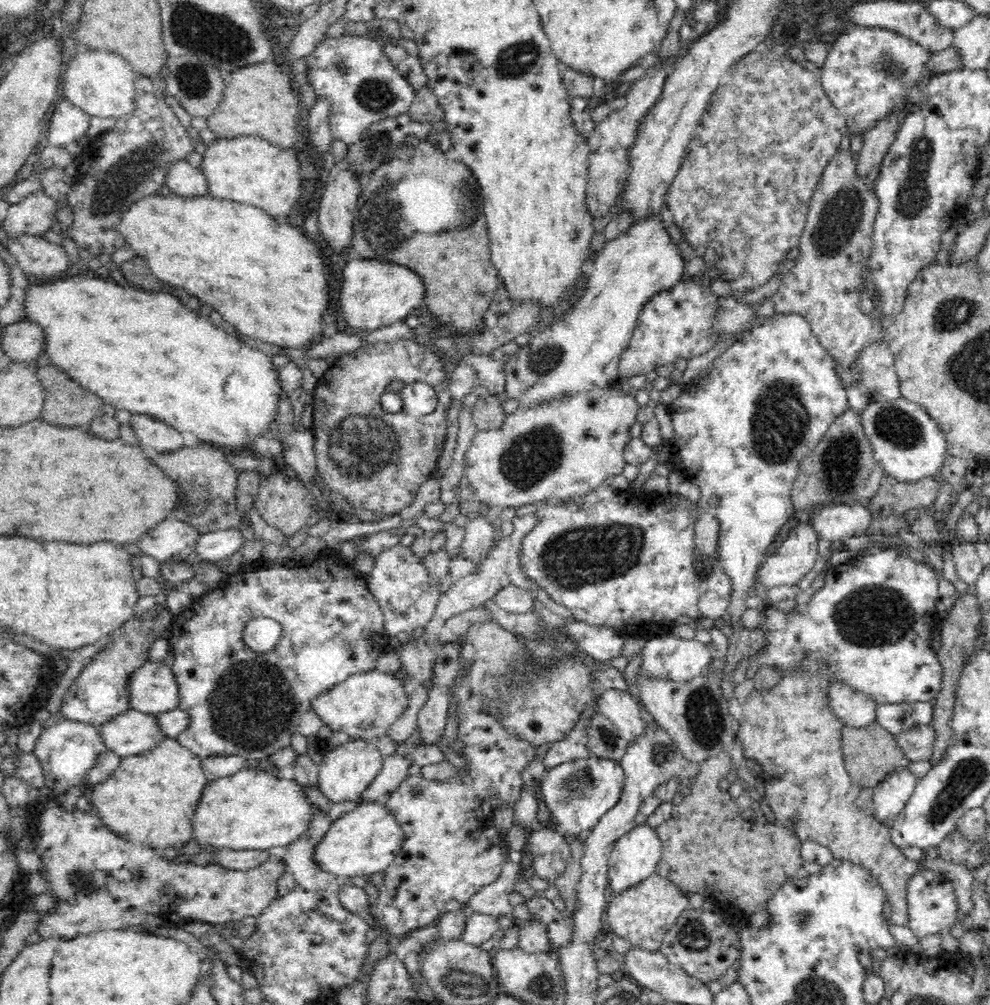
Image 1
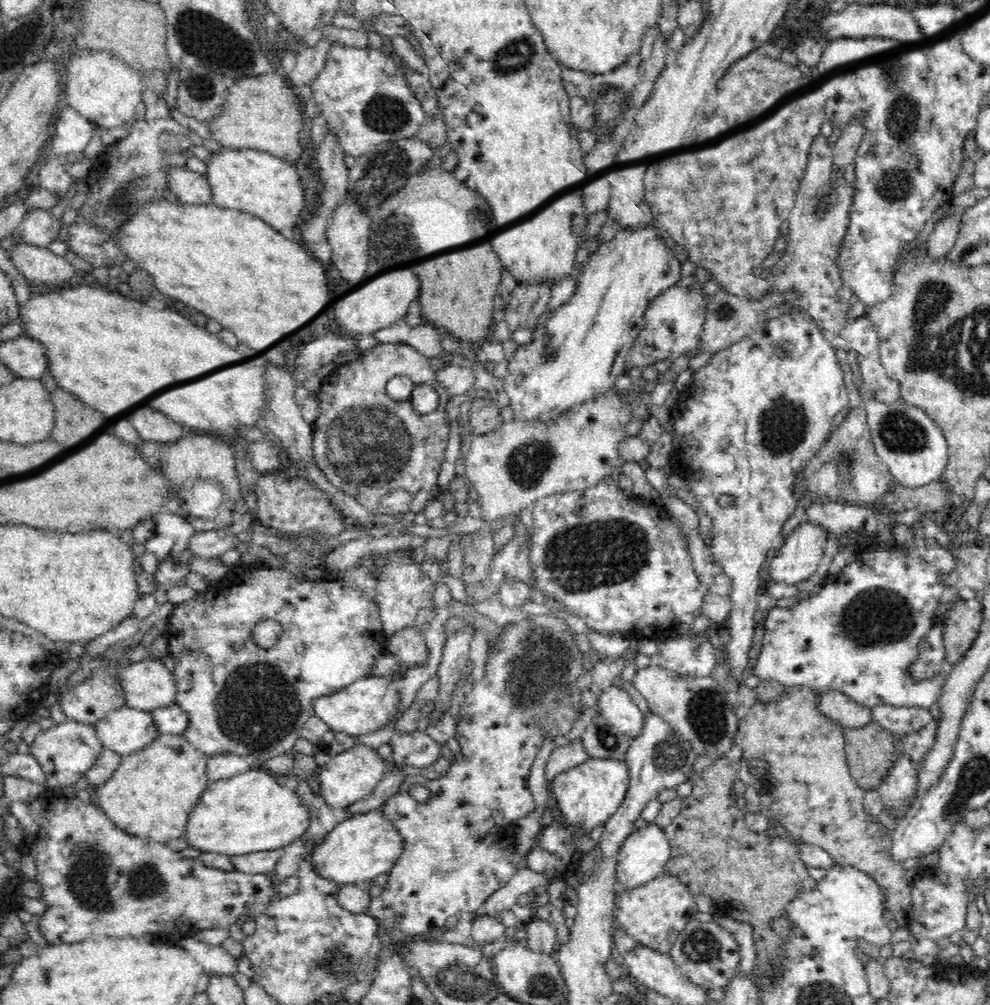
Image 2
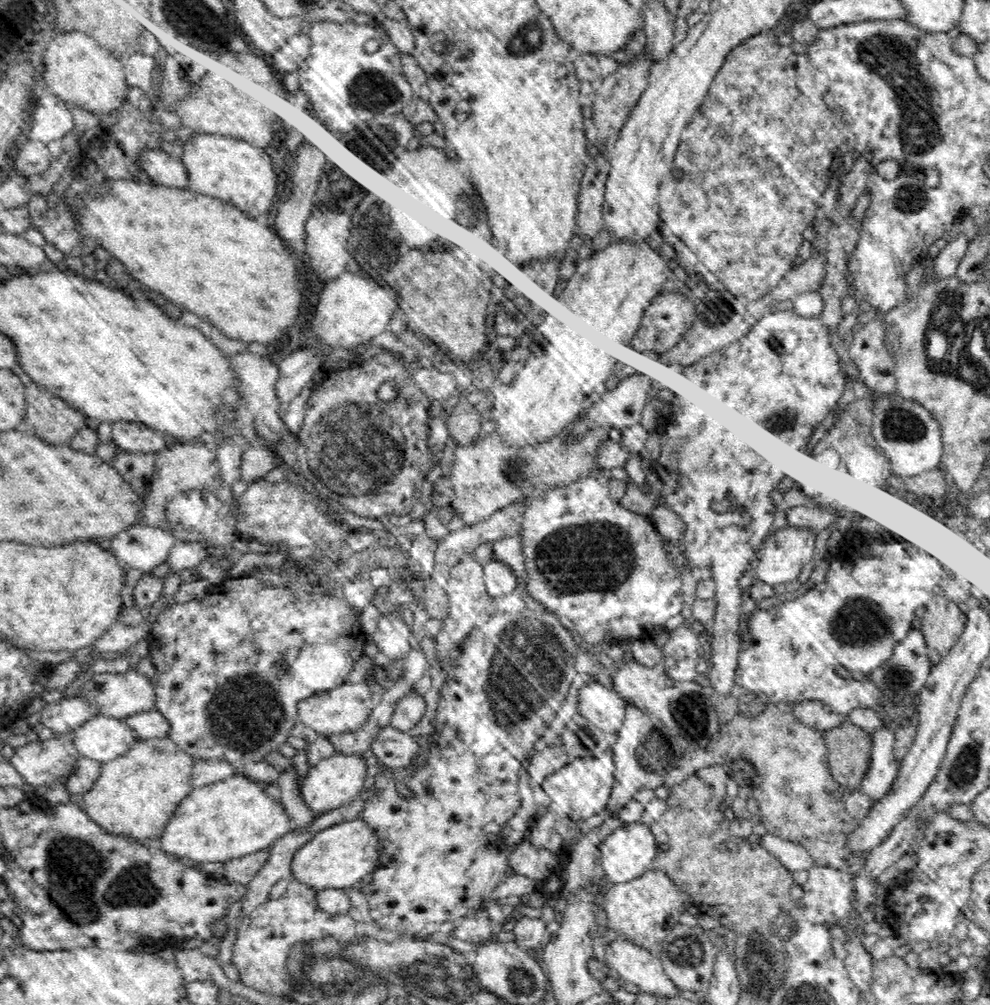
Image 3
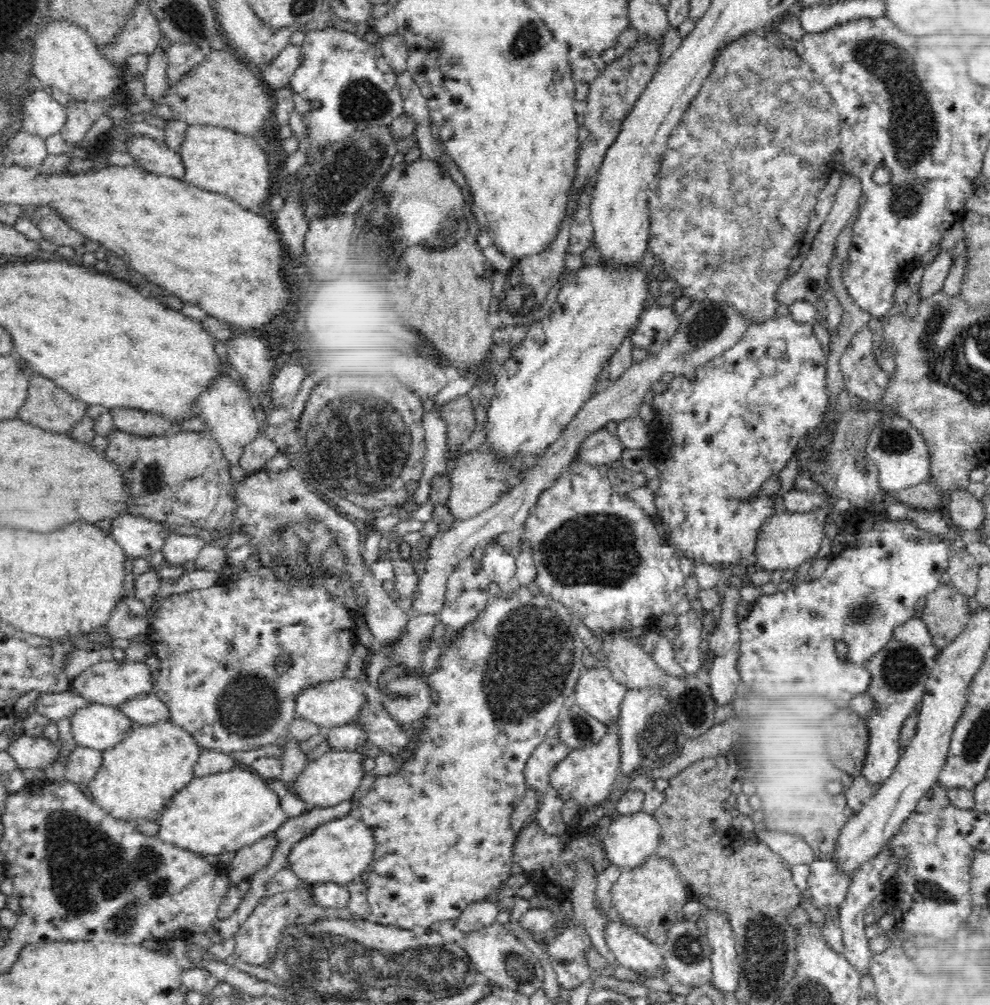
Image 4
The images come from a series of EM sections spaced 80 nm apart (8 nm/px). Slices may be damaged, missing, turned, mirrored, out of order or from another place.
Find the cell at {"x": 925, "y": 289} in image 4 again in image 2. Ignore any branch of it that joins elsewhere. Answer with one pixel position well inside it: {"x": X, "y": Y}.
{"x": 943, "y": 239}

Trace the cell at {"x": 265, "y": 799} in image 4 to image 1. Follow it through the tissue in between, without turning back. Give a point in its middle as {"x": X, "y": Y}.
{"x": 249, "y": 811}

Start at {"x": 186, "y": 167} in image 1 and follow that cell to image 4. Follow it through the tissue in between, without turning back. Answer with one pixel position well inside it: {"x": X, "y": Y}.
{"x": 154, "y": 156}

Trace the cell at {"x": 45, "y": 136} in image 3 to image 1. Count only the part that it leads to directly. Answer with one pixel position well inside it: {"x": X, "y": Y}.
{"x": 69, "y": 124}

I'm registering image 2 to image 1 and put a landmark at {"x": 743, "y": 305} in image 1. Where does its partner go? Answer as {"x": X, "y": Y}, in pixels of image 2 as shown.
{"x": 747, "y": 302}

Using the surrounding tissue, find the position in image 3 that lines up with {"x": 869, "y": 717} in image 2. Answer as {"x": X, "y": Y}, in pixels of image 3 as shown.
{"x": 855, "y": 722}

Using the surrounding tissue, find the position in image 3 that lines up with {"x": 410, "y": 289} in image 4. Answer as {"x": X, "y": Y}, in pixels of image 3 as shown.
{"x": 406, "y": 295}

